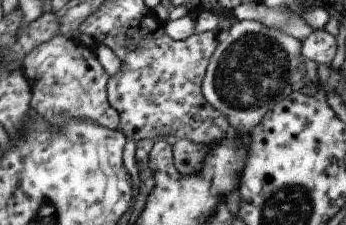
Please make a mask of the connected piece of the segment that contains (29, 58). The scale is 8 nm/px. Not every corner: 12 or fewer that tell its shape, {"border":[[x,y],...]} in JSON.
{"border":[[57,34],[24,56],[30,107],[118,130],[93,48]]}

